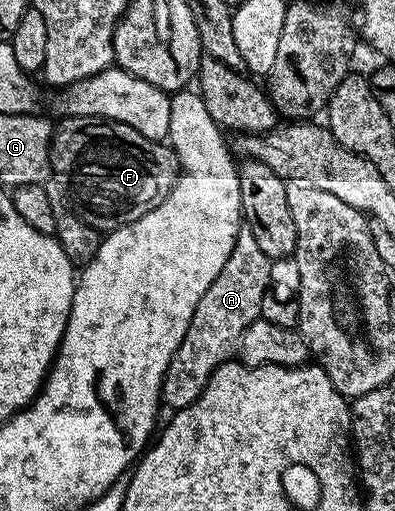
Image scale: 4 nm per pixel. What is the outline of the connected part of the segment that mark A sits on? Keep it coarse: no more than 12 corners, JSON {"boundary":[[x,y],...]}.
{"boundary":[[242,227],[164,374],[187,408],[262,315],[271,260]]}

